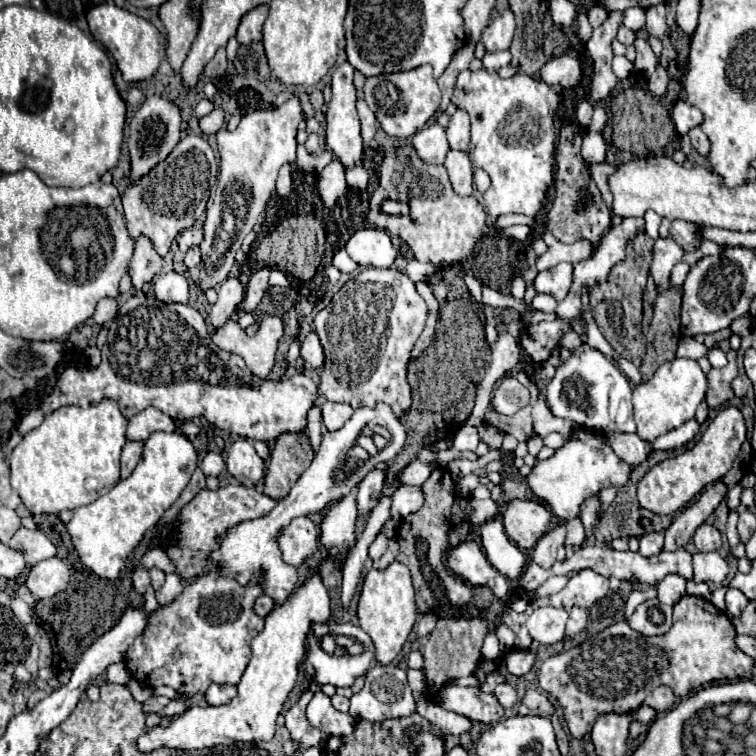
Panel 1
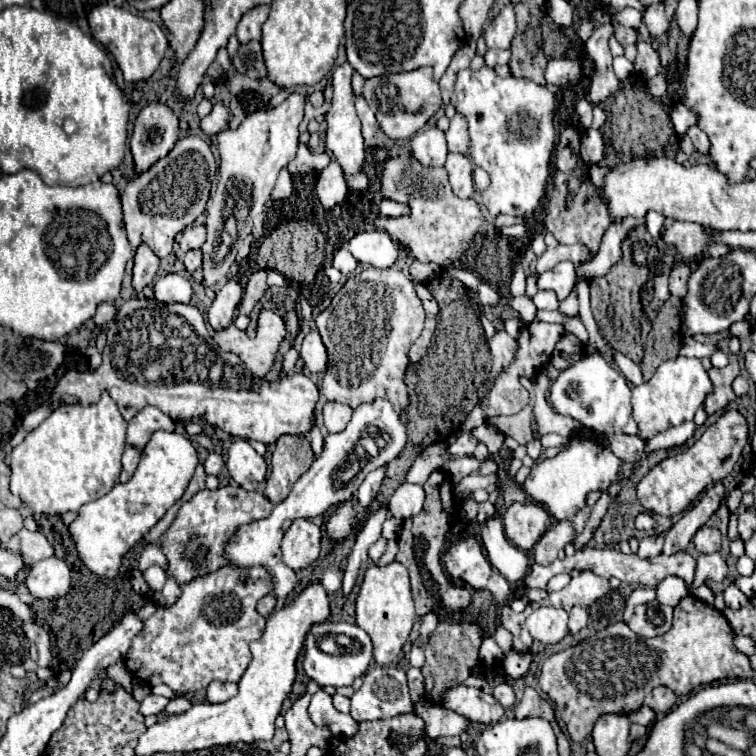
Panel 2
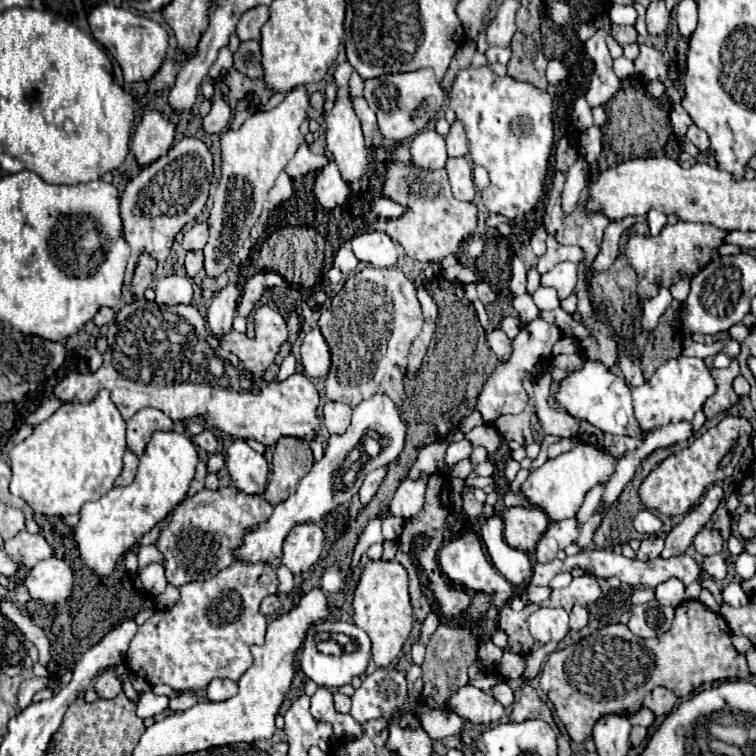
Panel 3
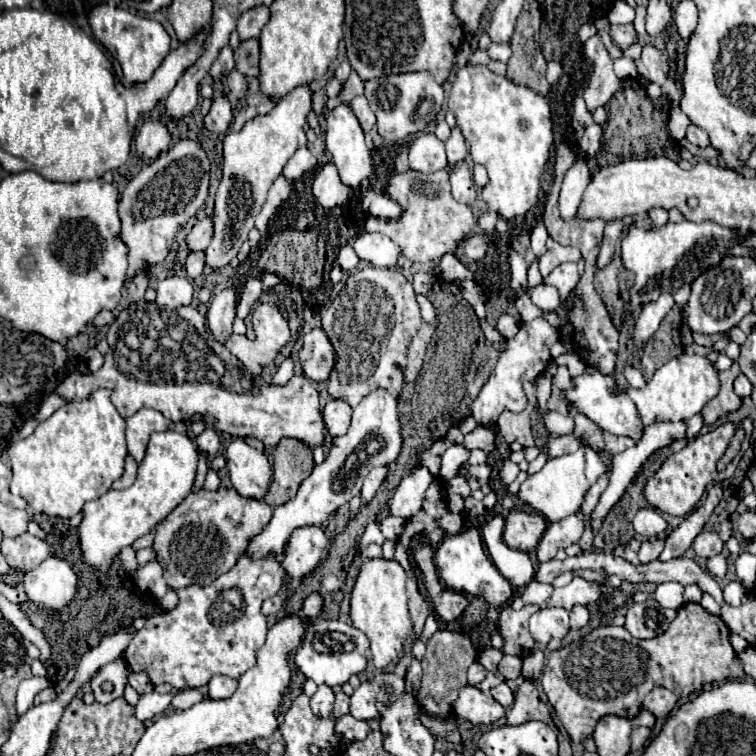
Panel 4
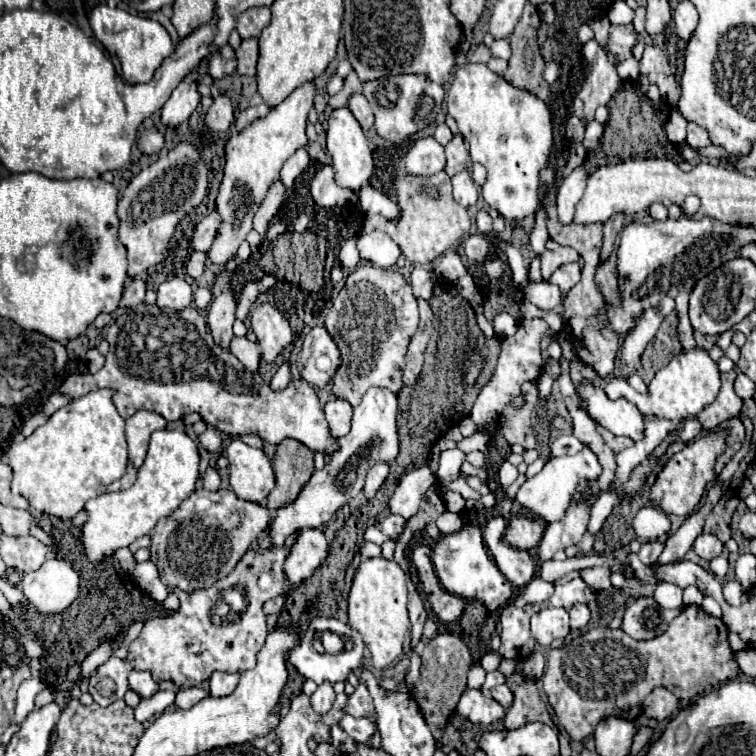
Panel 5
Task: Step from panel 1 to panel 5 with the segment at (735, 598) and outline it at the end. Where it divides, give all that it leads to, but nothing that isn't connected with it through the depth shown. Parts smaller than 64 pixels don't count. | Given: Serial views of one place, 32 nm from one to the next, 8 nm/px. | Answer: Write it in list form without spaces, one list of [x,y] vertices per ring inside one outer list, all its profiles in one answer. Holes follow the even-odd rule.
[[[732,580],[732,582],[726,582],[724,584],[724,598],[726,598],[728,604],[740,606],[748,596],[745,589],[742,588],[742,584],[736,582],[736,580]]]

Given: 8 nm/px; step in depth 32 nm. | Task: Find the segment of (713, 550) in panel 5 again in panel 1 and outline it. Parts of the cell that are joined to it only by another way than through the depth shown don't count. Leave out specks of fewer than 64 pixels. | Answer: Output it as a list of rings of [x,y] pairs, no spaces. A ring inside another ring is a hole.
[[[700,524],[700,528],[696,528],[694,532],[694,544],[700,552],[712,552],[718,550],[722,546],[722,534],[710,526],[710,524]]]

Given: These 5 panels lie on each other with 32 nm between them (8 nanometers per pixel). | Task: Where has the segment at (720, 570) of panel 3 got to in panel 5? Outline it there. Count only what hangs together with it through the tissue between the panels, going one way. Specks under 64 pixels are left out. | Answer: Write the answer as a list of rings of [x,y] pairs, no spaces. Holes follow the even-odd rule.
[[[716,556],[710,560],[710,570],[718,576],[718,578],[724,578],[726,572],[728,572],[728,560],[724,556]]]

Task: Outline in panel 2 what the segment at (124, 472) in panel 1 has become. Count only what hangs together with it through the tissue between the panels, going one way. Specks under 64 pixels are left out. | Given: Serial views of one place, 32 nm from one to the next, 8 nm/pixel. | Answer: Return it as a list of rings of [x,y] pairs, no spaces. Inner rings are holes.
[[[126,444],[124,454],[122,454],[122,474],[120,474],[120,482],[128,482],[138,466],[140,460],[140,448]]]

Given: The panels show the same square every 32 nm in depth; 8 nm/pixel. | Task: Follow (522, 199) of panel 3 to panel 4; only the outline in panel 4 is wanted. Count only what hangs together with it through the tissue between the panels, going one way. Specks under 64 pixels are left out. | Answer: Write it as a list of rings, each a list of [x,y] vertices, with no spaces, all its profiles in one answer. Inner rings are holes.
[[[468,64],[456,70],[456,76],[448,92],[448,108],[454,112],[456,122],[462,128],[466,142],[470,144],[470,156],[474,164],[482,164],[488,170],[490,182],[482,190],[482,200],[486,202],[486,206],[508,220],[524,218],[526,212],[530,212],[540,200],[540,178],[544,174],[554,142],[548,96],[540,96],[538,92],[532,92],[532,88],[528,86],[514,84],[512,80],[490,72],[486,66]]]

